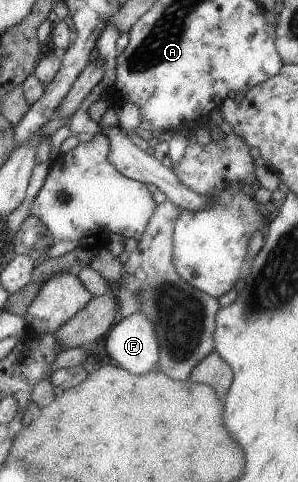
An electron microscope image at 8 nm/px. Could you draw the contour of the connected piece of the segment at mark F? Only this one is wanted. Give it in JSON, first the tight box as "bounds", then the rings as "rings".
{"bounds":[104,311,160,375],"rings":[[[141,311],[113,324],[104,344],[110,358],[134,375],[155,370],[160,358],[156,328]]]}

